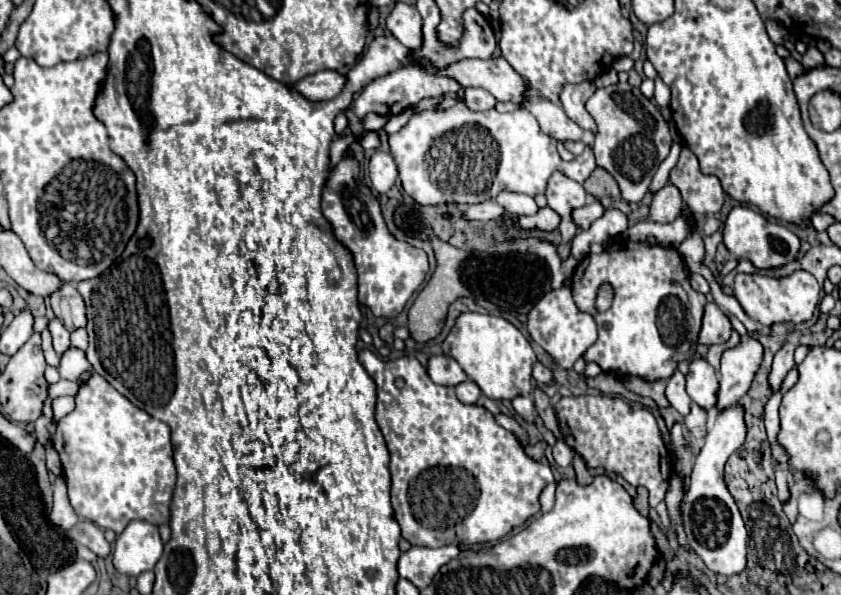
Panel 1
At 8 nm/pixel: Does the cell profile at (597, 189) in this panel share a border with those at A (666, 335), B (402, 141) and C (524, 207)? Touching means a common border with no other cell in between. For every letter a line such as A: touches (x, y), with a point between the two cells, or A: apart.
A: apart
B: touches (589, 176)
C: apart

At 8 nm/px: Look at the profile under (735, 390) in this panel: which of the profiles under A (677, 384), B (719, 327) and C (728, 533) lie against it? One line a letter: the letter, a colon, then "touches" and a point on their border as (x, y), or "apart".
A: apart
B: touches (731, 323)
C: touches (726, 407)

